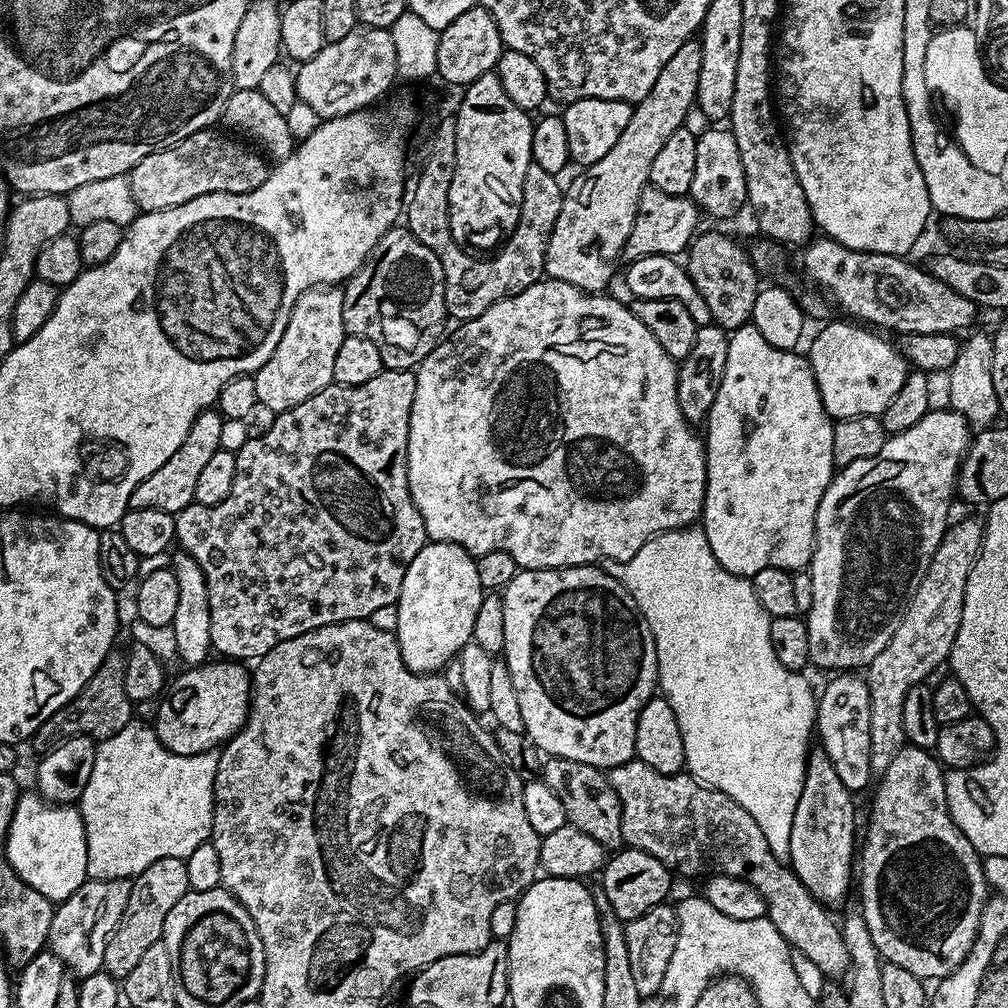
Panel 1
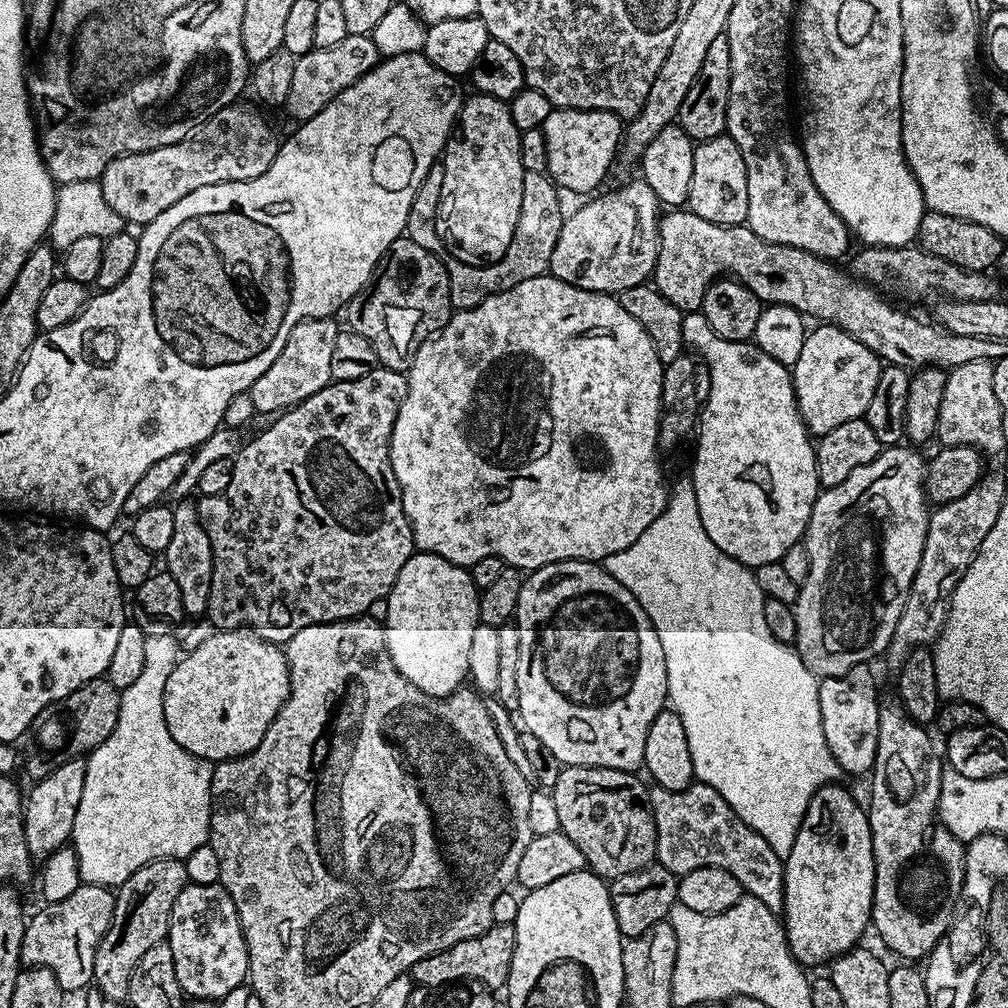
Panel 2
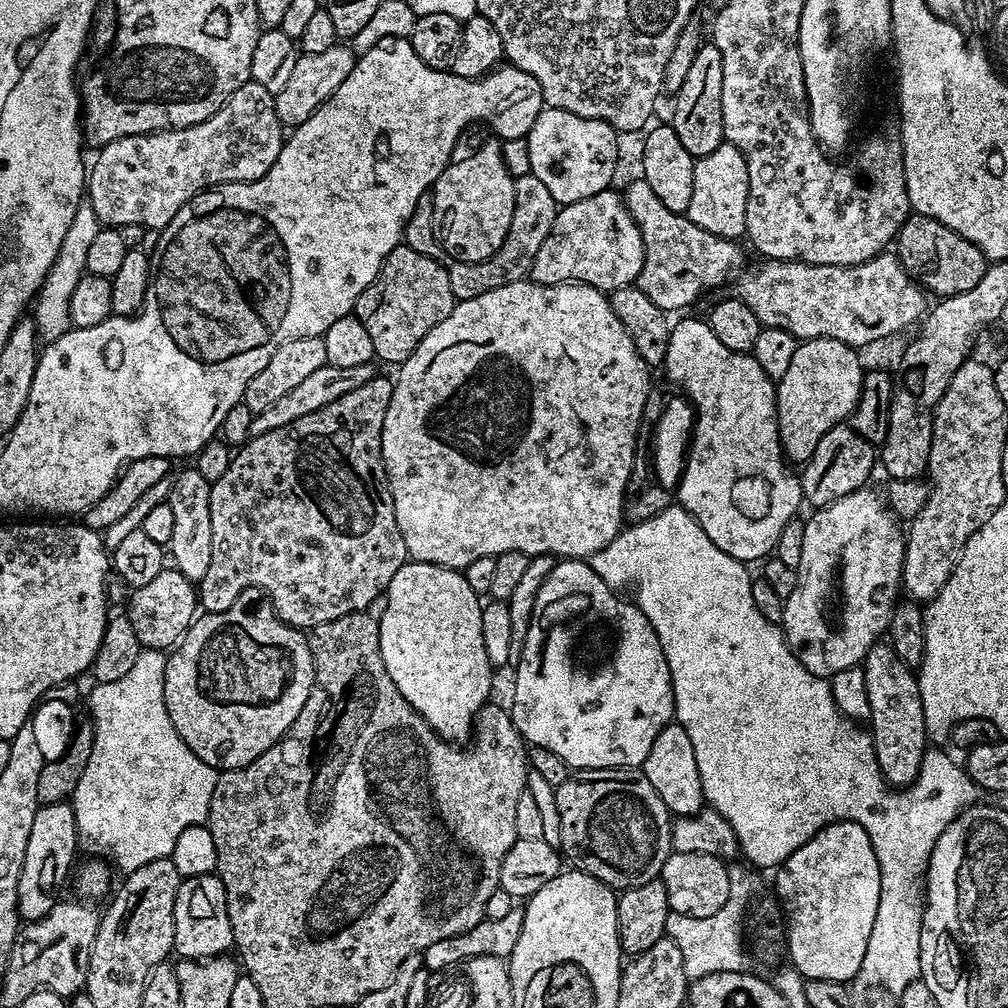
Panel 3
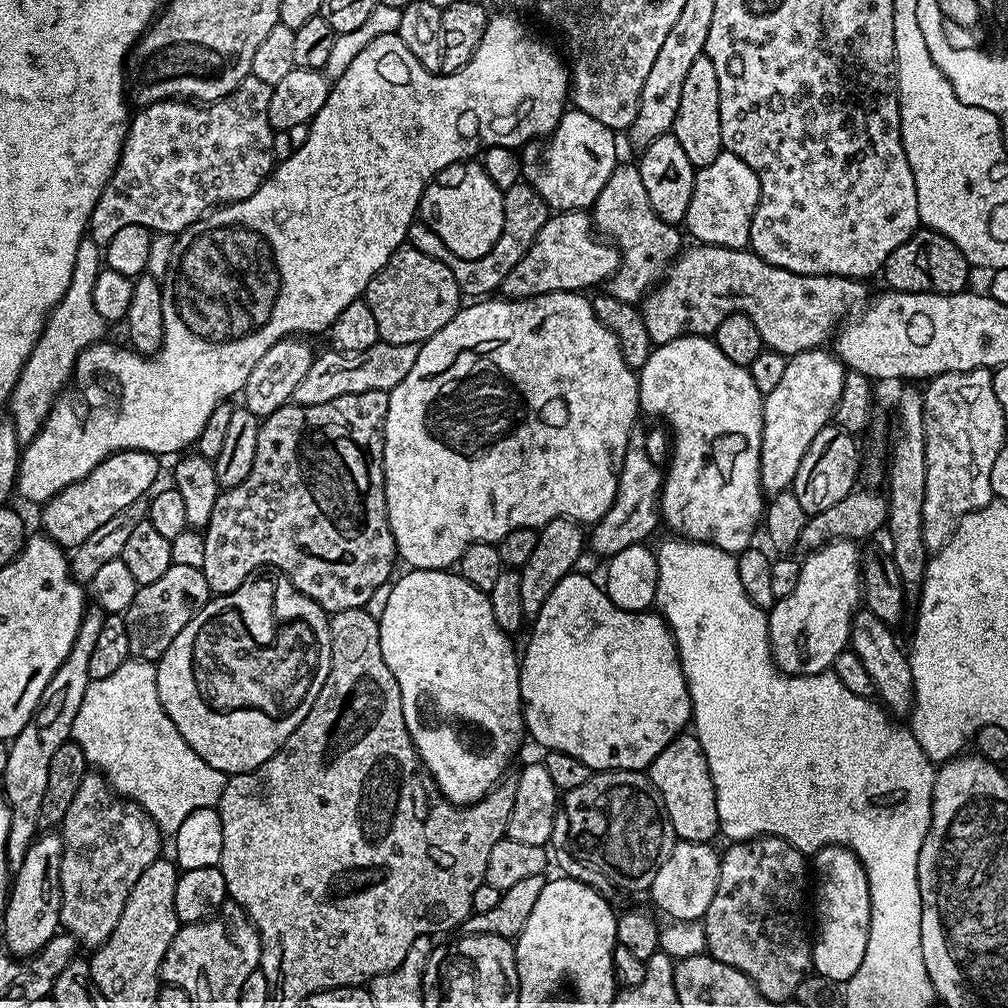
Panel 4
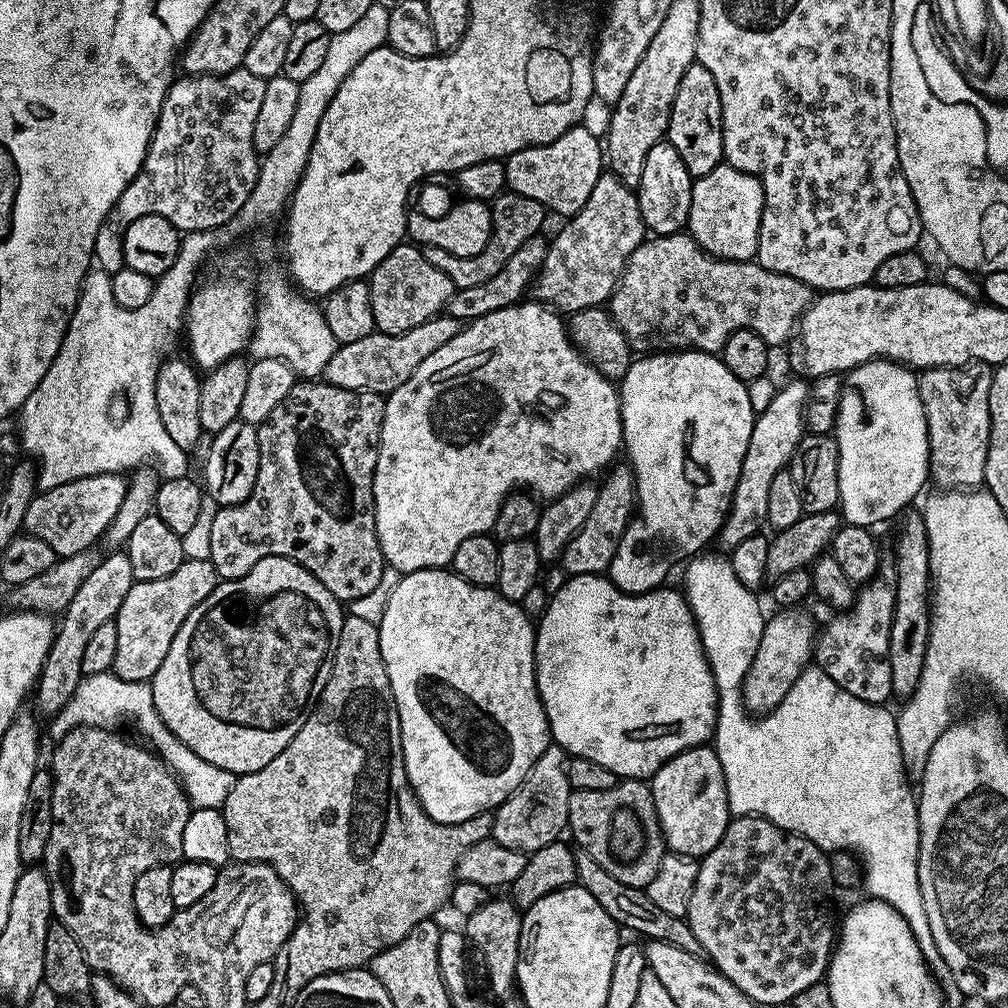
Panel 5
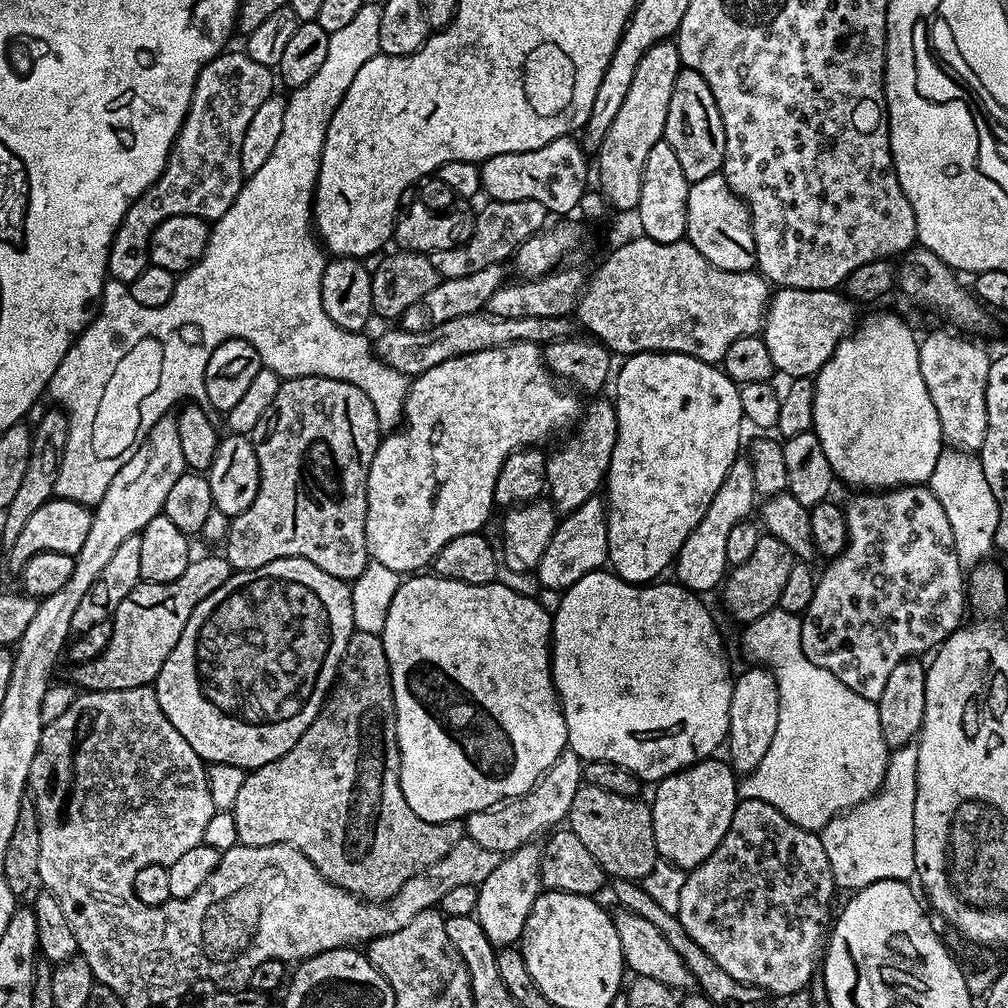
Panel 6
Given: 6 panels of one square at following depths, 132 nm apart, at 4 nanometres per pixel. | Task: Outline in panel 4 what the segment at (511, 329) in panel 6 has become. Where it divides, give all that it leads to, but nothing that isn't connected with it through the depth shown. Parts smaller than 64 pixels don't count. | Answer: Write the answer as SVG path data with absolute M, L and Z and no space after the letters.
M378 342L370 346L370 350L358 350L357 352L338 352L327 350L315 357L306 370L306 378L298 382L294 390L291 403L302 406L318 406L322 402L331 402L342 394L362 394L366 390L382 390L391 392L410 369L414 366L414 358L418 358L419 347L414 344L385 344Z

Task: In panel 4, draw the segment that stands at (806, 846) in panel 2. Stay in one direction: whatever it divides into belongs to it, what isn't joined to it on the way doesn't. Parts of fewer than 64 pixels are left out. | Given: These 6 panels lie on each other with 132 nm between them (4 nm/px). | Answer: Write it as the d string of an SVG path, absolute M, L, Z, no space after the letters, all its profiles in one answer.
M825 844L811 857L810 868L814 873L814 888L816 884L816 932L814 928L814 939L812 940L812 968L815 975L825 976L826 979L833 982L846 982L858 970L858 966L862 966L862 958L866 958L866 942L870 934L870 888L868 879L865 876L865 870L861 866L861 862L851 849L843 848L840 844Z

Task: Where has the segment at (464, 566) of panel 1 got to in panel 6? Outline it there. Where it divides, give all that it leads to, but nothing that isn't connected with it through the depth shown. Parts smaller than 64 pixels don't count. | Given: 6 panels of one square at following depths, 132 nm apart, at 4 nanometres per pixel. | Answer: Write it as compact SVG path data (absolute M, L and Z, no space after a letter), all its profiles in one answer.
M435 574L409 575L401 583L398 594L394 594L394 602L390 602L390 614L386 614L386 626L382 635L384 638L386 658L388 659L388 669L392 675L392 693L394 694L394 706L396 707L396 737L398 738L398 746L400 747L400 785L402 786L402 794L406 794L406 802L410 806L410 810L414 810L414 814L418 814L418 818L422 818L426 822L434 822L435 824L445 824L447 820L463 821L472 812L495 808L509 800L513 800L515 796L526 794L544 777L546 770L550 770L550 766L554 766L556 759L568 747L566 718L564 717L564 712L560 709L560 698L556 695L556 683L552 680L552 654L550 649L552 647L553 613L549 609L547 612L539 604L540 602L535 596L523 596L514 590L510 590L510 586L499 582L493 582L491 584L467 584L461 580L451 580L445 576L437 576Z

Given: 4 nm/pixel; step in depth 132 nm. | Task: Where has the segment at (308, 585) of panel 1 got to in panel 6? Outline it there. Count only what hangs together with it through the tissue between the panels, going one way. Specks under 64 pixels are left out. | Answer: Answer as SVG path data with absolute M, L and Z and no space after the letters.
M290 376L281 379L278 386L278 395L274 402L270 402L270 410L262 414L258 426L250 433L250 439L254 450L258 454L258 470L260 471L260 481L258 482L258 494L254 502L242 514L231 517L228 528L228 537L224 540L222 554L228 560L228 565L238 572L249 572L258 570L258 566L266 566L278 558L306 558L314 562L314 566L319 566L321 570L326 570L326 574L334 574L334 578L356 580L362 570L366 570L370 559L368 547L366 546L366 486L368 485L368 475L370 474L370 462L374 462L374 454L378 450L382 439L382 429L378 422L378 414L374 410L374 402L362 394L358 386L354 386L345 380L335 380L325 376Z

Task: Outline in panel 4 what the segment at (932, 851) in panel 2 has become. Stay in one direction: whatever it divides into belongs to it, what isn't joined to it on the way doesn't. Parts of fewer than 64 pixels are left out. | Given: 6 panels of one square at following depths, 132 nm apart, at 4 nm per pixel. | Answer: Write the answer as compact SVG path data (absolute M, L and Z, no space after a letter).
M866 610L857 611L852 618L852 638L850 650L860 659L862 666L866 666L866 674L870 674L872 687L879 703L893 717L907 717L912 710L912 661L909 653L904 652L896 645L896 636L893 629L882 618L874 618Z

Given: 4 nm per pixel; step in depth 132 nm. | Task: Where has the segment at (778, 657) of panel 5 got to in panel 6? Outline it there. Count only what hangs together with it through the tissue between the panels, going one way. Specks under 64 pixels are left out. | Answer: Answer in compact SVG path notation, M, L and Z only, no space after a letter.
M748 666L744 673L737 675L732 681L730 694L730 722L728 723L728 739L726 741L727 759L733 772L747 774L753 772L766 758L766 750L770 750L770 742L774 742L774 734L778 730L778 706L780 695L775 675L764 666Z

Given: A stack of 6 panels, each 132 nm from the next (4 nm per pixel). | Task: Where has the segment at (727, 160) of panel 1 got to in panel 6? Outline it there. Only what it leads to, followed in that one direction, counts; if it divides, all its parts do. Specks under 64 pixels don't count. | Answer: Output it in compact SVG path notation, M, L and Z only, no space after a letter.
M722 174L702 178L702 182L691 185L688 189L688 230L686 239L691 242L714 266L731 272L751 272L756 268L756 251L754 250L754 230L752 216L748 206L730 190Z

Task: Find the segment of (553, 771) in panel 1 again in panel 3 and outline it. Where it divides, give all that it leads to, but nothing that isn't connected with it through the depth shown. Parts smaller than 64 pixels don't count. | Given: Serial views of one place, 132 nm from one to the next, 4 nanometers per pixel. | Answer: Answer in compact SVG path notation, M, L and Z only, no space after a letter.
M585 768L569 775L562 786L555 788L554 796L556 824L560 827L558 848L575 871L590 874L613 890L642 886L659 877L666 858L673 852L673 817L643 771L635 768Z

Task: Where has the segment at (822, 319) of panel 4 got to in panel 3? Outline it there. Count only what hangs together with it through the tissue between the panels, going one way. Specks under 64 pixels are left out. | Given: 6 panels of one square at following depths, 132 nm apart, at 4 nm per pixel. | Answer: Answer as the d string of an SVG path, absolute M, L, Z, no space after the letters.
M891 251L878 253L861 264L854 266L826 266L825 264L807 264L801 260L769 260L759 261L760 268L745 267L735 277L735 299L746 302L750 310L760 319L765 328L786 330L786 334L796 337L797 341L830 338L857 350L863 350L867 344L876 344L912 323L919 321L925 315L924 299L926 293L912 275L906 271Z

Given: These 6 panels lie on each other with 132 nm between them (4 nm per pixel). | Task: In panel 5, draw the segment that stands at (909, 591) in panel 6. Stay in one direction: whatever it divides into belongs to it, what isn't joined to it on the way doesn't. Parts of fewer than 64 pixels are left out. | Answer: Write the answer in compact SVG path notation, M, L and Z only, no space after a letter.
M873 578L863 585L856 593L856 600L852 607L841 611L828 625L819 629L814 641L814 664L821 672L824 672L842 690L854 694L854 698L862 698L868 704L887 705L888 699L893 699L892 679L890 678L890 662L888 651L890 650L890 626L894 614L895 587L881 578Z

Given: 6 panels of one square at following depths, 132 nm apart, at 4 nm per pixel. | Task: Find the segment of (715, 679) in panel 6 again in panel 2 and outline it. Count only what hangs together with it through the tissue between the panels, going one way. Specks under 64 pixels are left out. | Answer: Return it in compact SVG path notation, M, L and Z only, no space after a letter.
M563 560L547 564L541 568L529 571L526 579L520 585L518 606L514 623L518 630L518 715L524 723L523 727L554 758L560 760L561 765L573 768L613 768L623 772L636 772L644 763L646 750L646 734L650 734L650 722L658 718L658 714L665 711L668 704L668 679L666 678L666 654L662 654L662 642L658 642L658 634L642 606L638 606L638 598L622 586L599 563L591 560Z

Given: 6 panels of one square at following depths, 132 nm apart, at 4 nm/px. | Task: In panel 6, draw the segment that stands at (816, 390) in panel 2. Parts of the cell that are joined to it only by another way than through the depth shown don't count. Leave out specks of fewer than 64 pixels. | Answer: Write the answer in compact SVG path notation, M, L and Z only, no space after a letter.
M738 458L730 466L722 486L718 486L718 494L714 494L714 502L706 506L706 514L702 514L702 522L694 526L690 538L686 538L682 550L676 555L675 579L697 594L712 592L715 588L717 591L730 568L726 558L726 542L730 538L730 530L734 530L738 522L749 519L757 504L758 497L754 486L752 463L747 458Z

